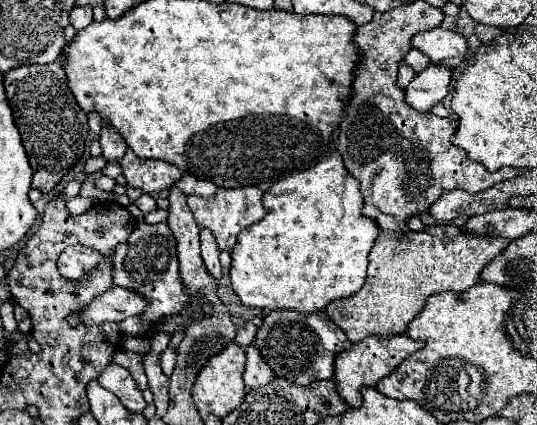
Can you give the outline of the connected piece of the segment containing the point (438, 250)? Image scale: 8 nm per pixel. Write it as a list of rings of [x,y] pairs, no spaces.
[[[407,231],[403,239],[379,235],[369,253],[367,281],[359,293],[347,299],[337,299],[327,307],[329,319],[341,327],[351,343],[359,343],[369,335],[393,337],[407,331],[409,321],[425,307],[427,297],[435,293],[463,293],[479,281],[481,269],[501,253],[509,241],[495,237],[469,235],[461,231],[449,241],[433,239],[429,233]]]

